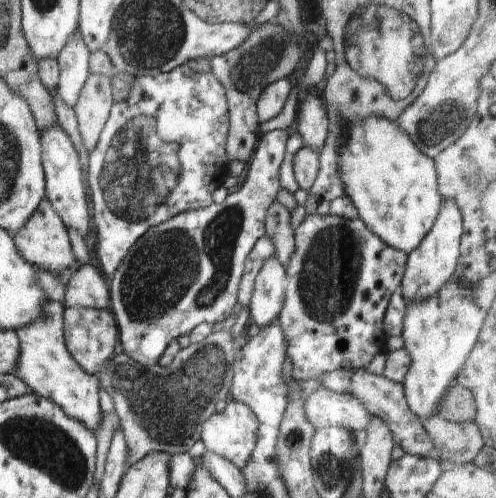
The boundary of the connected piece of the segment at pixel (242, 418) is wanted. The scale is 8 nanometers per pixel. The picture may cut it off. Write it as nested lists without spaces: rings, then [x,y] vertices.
[[[229,399],[226,404],[226,408],[220,412],[220,414],[214,412],[206,422],[202,430],[200,430],[200,440],[206,447],[207,451],[218,454],[222,458],[227,458],[237,466],[239,469],[244,468],[259,436],[258,419],[251,408],[248,408],[247,404],[243,402],[234,401]]]

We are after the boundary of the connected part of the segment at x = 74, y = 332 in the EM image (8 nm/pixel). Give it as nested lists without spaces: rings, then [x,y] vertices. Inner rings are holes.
[[[84,307],[65,308],[63,314],[64,340],[68,352],[78,362],[86,374],[96,375],[102,366],[114,355],[118,342],[118,326],[109,310],[98,310]]]

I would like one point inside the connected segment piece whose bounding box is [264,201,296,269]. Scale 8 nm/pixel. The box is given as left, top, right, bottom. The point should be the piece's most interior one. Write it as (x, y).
(277, 225)

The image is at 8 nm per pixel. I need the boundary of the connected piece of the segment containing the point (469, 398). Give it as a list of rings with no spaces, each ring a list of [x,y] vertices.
[[[454,382],[439,404],[436,414],[450,422],[474,422],[476,404],[472,392]]]

